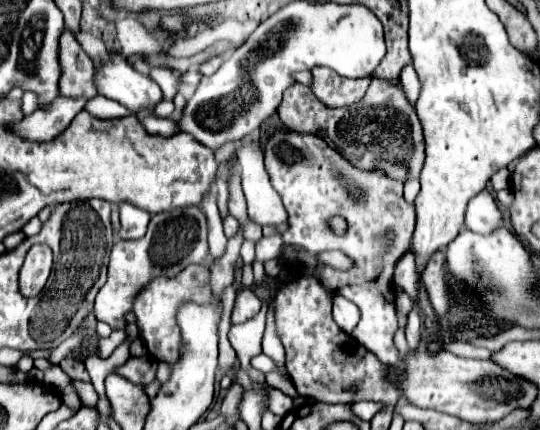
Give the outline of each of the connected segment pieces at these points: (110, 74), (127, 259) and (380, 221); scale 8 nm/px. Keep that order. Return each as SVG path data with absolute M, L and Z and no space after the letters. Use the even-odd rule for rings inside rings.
M114 55L96 71L98 93L118 101L136 115L150 111L164 99L160 87L144 73L138 73L122 55Z
M190 205L182 209L162 211L150 217L148 231L138 241L116 241L108 263L108 281L96 295L96 317L112 329L126 327L126 313L132 311L138 293L156 277L172 279L188 265L206 265L210 261L208 249L208 221L200 207Z
M284 131L274 133L264 147L264 163L272 185L276 187L290 215L290 229L282 233L284 245L304 249L302 253L298 253L292 265L318 265L316 277L320 279L320 283L324 283L330 295L344 295L354 305L358 305L362 313L362 319L352 331L352 337L360 341L368 351L372 351L384 365L396 365L400 355L398 347L394 345L398 321L394 313L392 273L396 261L408 251L412 243L410 239L416 223L414 207L408 205L402 197L402 183L384 179L384 175L380 175L378 171L360 171L348 161L344 163L342 155L328 147L328 143L324 143L324 139L316 135ZM332 217L344 217L350 223L350 239L346 239L346 235L334 235L328 225ZM388 231L396 235L396 245L392 245L392 249L388 249L380 237ZM328 249L344 251L356 261L356 267L350 271L336 271L328 265L318 263L316 255Z

